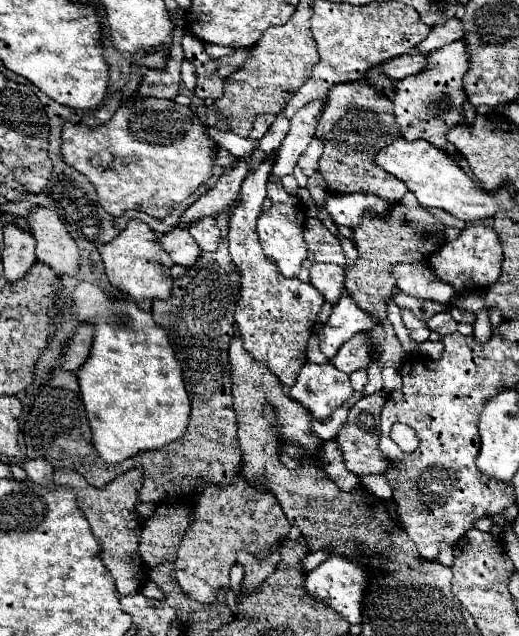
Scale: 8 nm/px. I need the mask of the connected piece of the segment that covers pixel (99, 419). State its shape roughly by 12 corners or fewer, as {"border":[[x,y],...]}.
{"border":[[80,280],[76,372],[106,462],[178,440],[190,398],[150,312]]}

